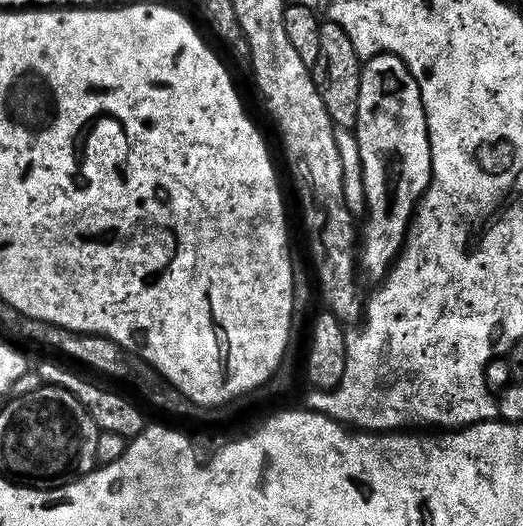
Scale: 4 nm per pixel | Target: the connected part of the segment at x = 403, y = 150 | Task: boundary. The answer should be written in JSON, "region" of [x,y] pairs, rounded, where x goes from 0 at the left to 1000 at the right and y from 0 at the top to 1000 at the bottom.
{"region":[[[732,101],[694,124],[686,230],[675,251],[686,266],[694,354],[702,373],[702,430],[694,435],[694,447],[690,439],[694,511],[706,525],[732,530],[748,517],[771,468],[778,464],[778,445],[786,441],[786,422],[793,416],[801,384],[816,373],[816,363],[824,357],[824,266],[816,247],[816,213],[809,202],[805,165],[767,110],[751,106],[750,101]]]}

